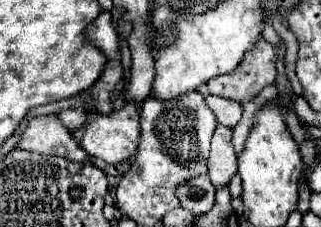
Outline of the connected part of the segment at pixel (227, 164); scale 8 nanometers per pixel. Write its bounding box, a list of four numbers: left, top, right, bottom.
[209,125,237,189]

